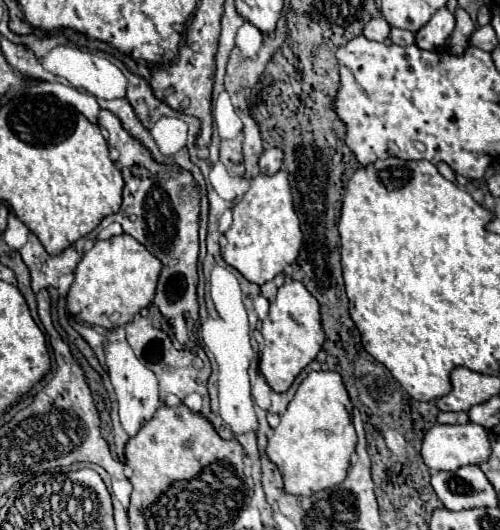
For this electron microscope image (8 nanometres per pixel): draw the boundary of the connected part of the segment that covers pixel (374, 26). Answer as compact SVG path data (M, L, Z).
M377 17L377 19L371 19L365 29L363 29L363 35L367 39L373 39L373 41L385 41L385 37L389 35L389 23L383 19L383 17Z

